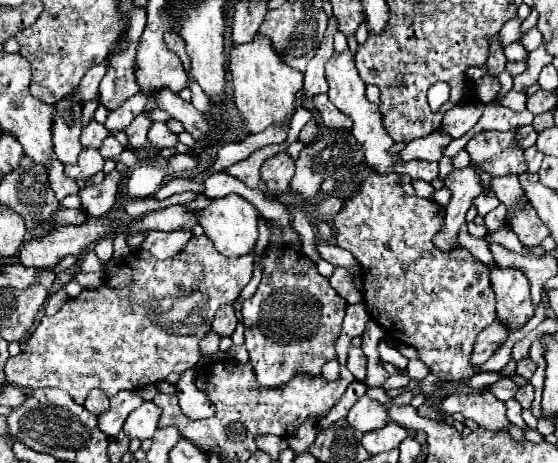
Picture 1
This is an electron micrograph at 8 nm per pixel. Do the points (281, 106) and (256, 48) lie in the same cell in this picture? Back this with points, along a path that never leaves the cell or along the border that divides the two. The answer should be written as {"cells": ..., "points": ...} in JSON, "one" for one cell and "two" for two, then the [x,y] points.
{"cells":"one","points":[[253,78]]}

